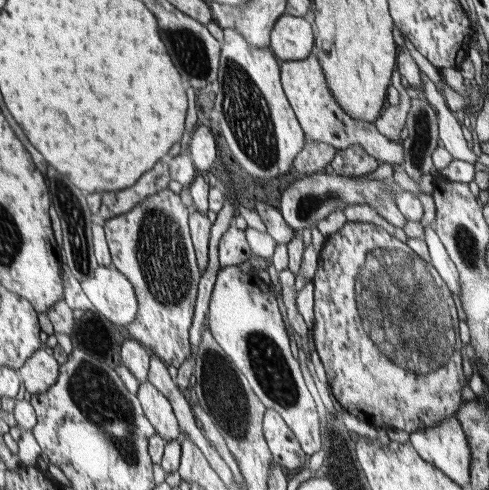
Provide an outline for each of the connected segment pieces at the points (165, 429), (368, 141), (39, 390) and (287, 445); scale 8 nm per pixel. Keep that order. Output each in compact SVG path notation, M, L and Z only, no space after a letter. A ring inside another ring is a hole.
M147 380L139 382L135 396L141 402L141 408L143 408L145 416L149 418L149 422L155 426L157 436L161 436L163 440L171 440L171 438L179 440L181 438L177 418L165 396L161 396Z
M311 52L305 60L285 60L281 66L281 78L283 78L283 88L287 92L287 100L291 100L291 108L295 108L295 116L299 118L303 132L311 140L335 146L337 150L349 150L353 144L361 144L365 154L377 158L381 164L401 166L405 162L405 152L401 144L403 132L401 132L401 140L389 140L375 128L373 122L351 118L335 100L315 52Z
M39 350L35 352L19 370L17 374L21 376L21 382L25 390L33 394L43 394L47 388L51 388L57 380L57 362L49 354L49 350Z
M265 410L263 414L263 436L267 440L267 446L273 454L273 460L283 468L297 468L303 466L305 454L301 452L297 444L297 436L293 436L293 430L285 424L285 420L275 410Z

